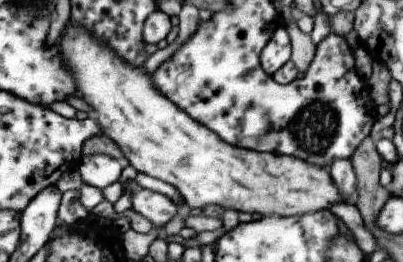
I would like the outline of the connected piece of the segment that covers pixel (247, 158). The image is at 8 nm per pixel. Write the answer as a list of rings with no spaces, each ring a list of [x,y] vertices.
[[[70,27],[66,29],[66,33],[62,35],[60,39],[60,51],[62,51],[62,57],[64,61],[68,63],[68,67],[72,69],[74,77],[76,77],[76,85],[78,85],[78,97],[84,99],[89,105],[94,107],[95,111],[92,112],[94,119],[99,121],[102,131],[111,140],[114,140],[122,150],[124,158],[128,163],[132,164],[139,172],[145,173],[146,175],[155,177],[156,179],[165,181],[168,185],[175,187],[191,210],[203,209],[208,204],[216,204],[226,209],[234,209],[239,211],[248,211],[248,213],[260,213],[260,215],[278,215],[284,216],[303,216],[304,214],[313,214],[319,211],[330,211],[334,204],[340,204],[343,201],[340,190],[336,187],[333,182],[331,175],[329,174],[328,168],[319,166],[316,164],[306,163],[303,159],[297,157],[286,157],[286,155],[274,155],[274,153],[256,153],[256,151],[248,151],[248,149],[238,149],[238,146],[230,145],[226,143],[221,137],[218,137],[211,129],[208,129],[205,125],[194,121],[193,117],[190,117],[182,108],[174,105],[165,95],[162,95],[154,86],[151,74],[146,75],[142,73],[143,66],[140,68],[132,67],[127,64],[125,60],[119,58],[117,54],[105,45],[100,45],[90,33],[86,33],[84,29],[76,29],[76,27]]]

